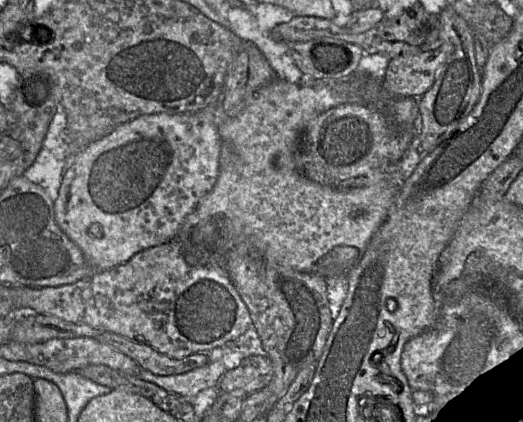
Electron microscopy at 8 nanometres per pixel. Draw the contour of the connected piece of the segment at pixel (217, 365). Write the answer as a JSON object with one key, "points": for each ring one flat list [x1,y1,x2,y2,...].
{"points":[[215,354,207,365,183,374,160,376,141,369,139,377,146,382,163,388,167,392,186,399,194,399,200,393,218,387,220,379,226,371,221,358]]}

